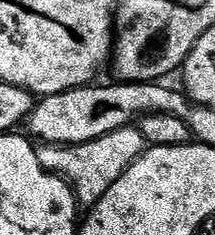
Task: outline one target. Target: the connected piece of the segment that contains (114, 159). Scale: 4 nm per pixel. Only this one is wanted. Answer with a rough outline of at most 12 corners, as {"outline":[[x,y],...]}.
{"outline":[[136,125],[78,146],[37,146],[39,164],[91,208],[147,149]]}

